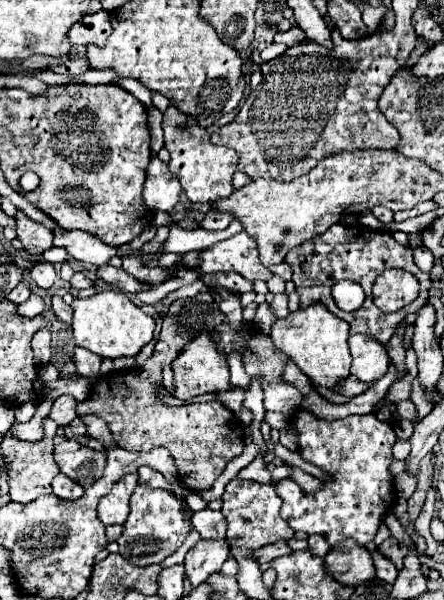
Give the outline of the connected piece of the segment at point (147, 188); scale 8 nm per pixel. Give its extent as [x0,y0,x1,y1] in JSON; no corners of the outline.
[142,155,180,211]

